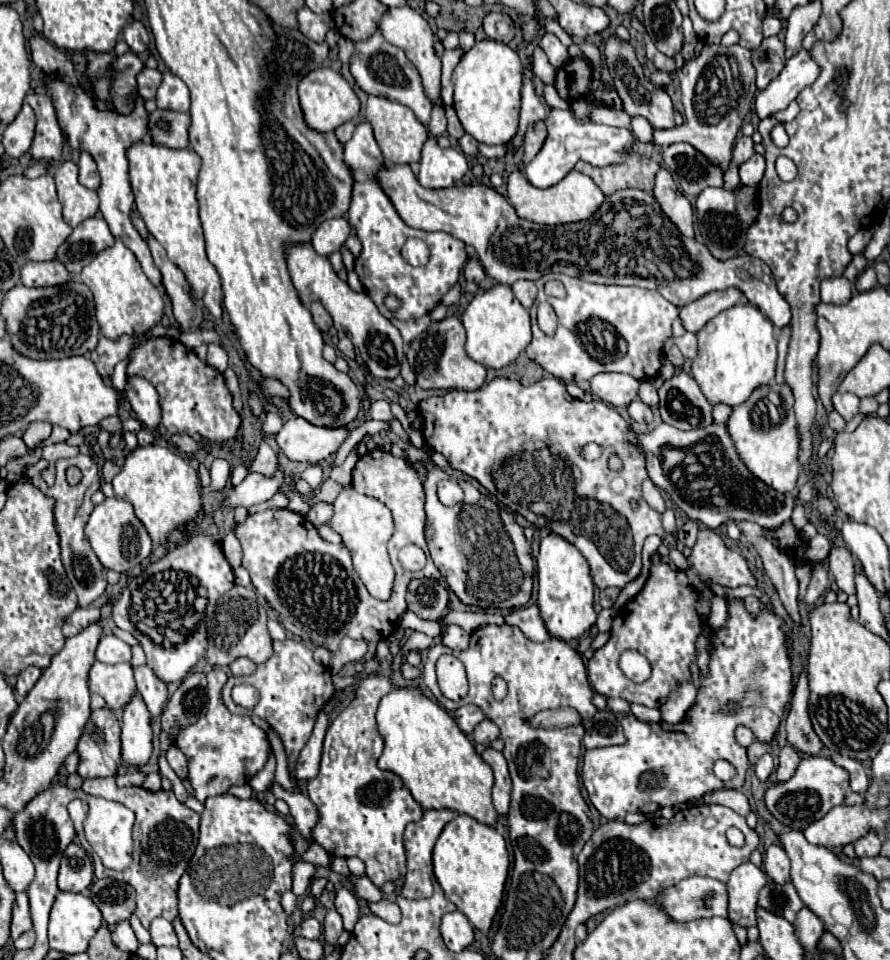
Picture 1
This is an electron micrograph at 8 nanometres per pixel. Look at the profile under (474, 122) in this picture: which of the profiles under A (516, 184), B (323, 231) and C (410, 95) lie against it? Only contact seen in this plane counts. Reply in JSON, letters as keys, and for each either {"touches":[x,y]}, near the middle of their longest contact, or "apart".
{"A":"apart","B":"apart","C":"apart"}

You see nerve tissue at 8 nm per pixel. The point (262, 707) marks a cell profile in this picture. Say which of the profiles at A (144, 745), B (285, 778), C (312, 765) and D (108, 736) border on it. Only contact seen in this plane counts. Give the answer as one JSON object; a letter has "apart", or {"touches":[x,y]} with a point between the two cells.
{"A":"apart","B":{"touches":[284,748]},"C":{"touches":[305,743]},"D":"apart"}

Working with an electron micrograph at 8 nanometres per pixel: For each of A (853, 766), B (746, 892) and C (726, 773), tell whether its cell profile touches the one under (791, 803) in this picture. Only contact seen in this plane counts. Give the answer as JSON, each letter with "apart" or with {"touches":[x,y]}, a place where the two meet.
{"A":{"touches":[844,769]},"B":"apart","C":"apart"}

